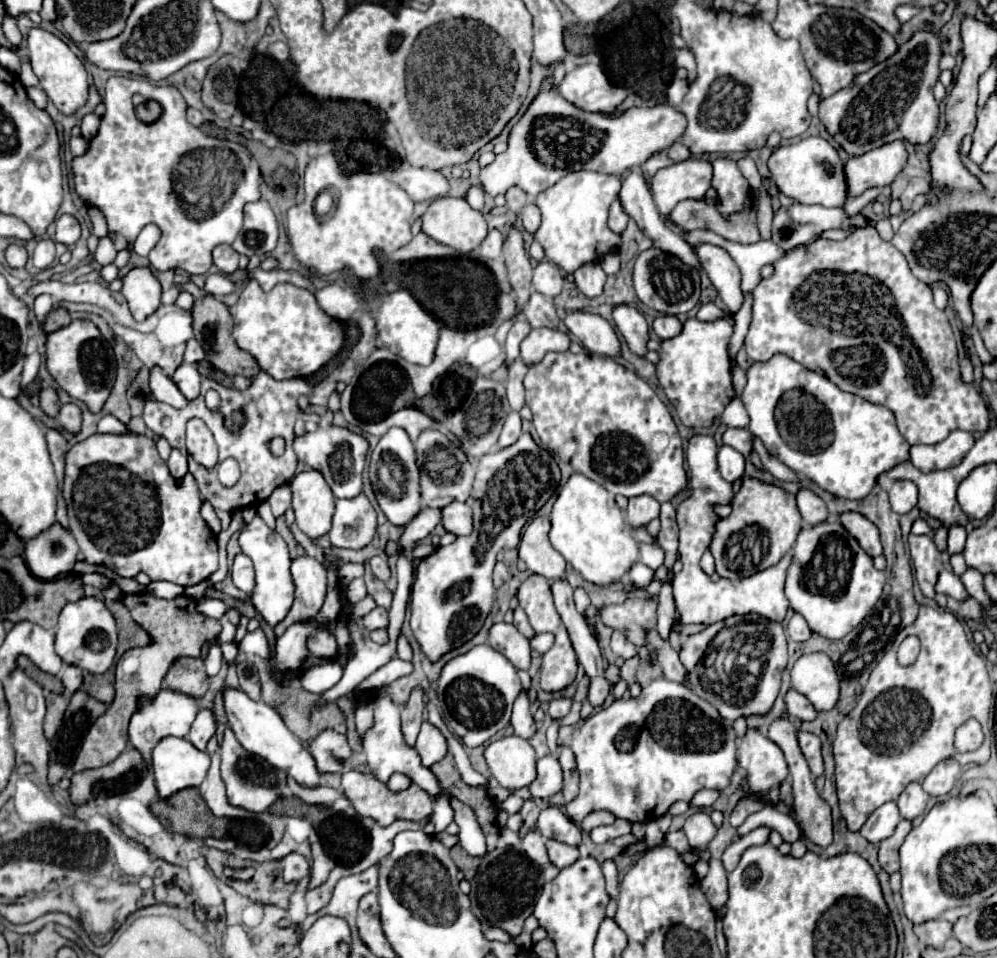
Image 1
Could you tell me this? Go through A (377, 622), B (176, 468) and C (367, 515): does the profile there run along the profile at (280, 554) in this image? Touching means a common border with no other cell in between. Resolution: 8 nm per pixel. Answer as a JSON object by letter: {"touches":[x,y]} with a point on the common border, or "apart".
{"A":"apart","B":"apart","C":"apart"}

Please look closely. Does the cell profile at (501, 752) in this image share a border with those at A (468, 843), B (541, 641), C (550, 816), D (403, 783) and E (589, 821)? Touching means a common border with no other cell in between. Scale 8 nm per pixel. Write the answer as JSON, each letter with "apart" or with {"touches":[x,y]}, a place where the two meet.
{"A":"apart","B":"apart","C":"apart","D":"apart","E":"apart"}

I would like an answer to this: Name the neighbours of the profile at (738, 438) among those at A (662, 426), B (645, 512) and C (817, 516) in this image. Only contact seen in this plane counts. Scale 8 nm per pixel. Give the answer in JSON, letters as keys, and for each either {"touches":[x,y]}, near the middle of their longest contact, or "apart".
{"A":"apart","B":"apart","C":"apart"}

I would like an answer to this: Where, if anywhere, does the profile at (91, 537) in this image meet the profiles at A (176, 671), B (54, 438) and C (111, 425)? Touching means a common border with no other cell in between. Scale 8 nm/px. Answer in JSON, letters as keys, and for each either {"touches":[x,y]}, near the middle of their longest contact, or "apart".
{"A":"apart","B":{"touches":[63,469]},"C":{"touches":[113,433]}}

